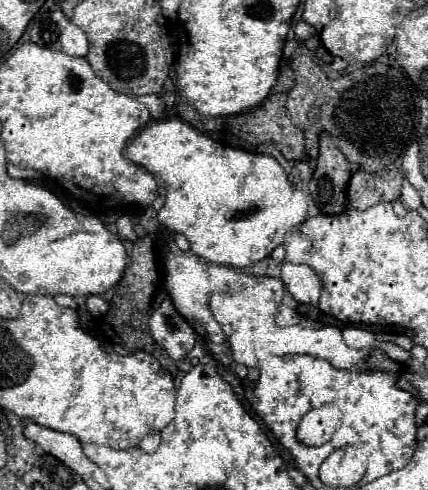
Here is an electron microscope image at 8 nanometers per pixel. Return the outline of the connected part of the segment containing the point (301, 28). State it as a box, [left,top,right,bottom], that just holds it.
[294,20,316,40]

